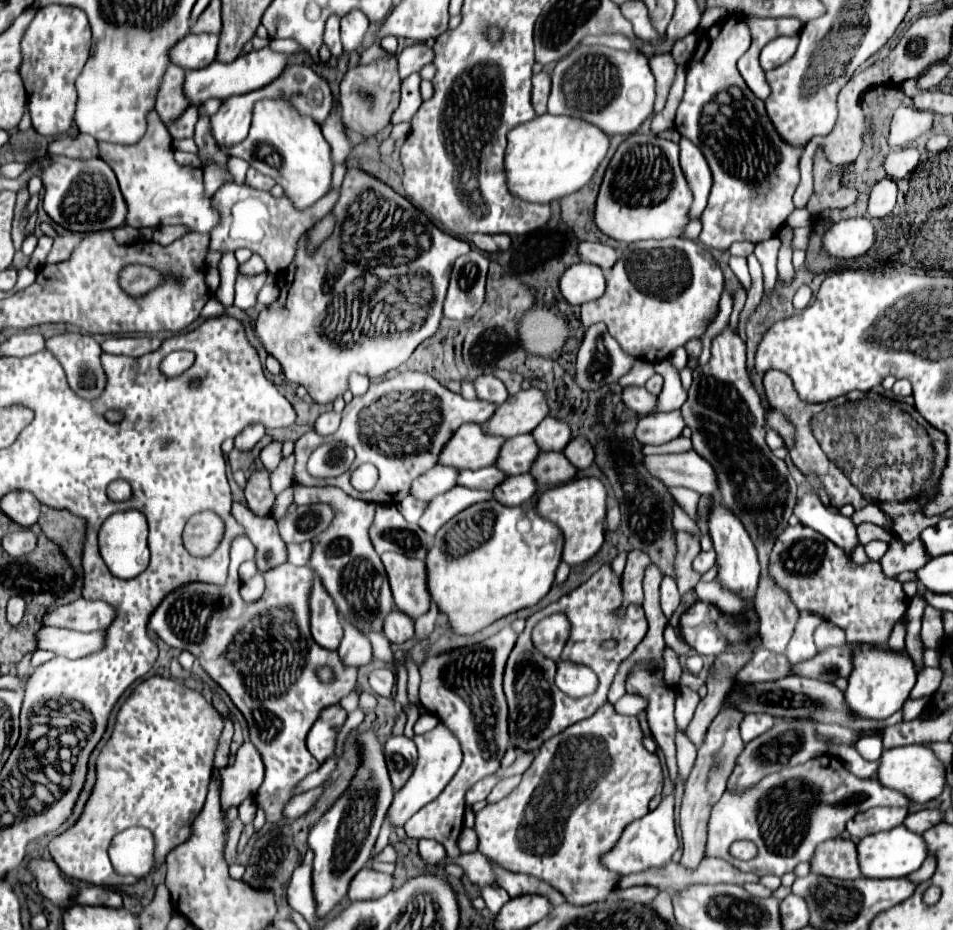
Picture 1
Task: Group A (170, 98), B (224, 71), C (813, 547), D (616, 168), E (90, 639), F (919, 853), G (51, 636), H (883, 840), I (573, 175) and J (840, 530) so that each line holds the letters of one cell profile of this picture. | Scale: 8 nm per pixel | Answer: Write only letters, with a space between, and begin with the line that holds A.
A
B
C
D
E G
F H
I
J

